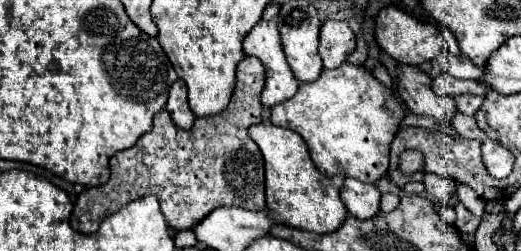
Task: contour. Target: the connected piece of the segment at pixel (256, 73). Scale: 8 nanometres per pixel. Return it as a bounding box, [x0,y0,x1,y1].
[70,56,266,234]

